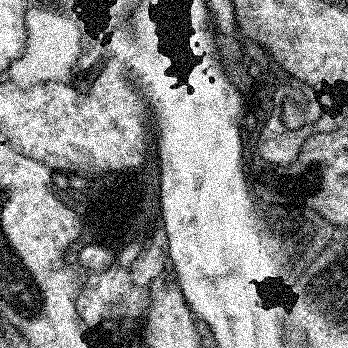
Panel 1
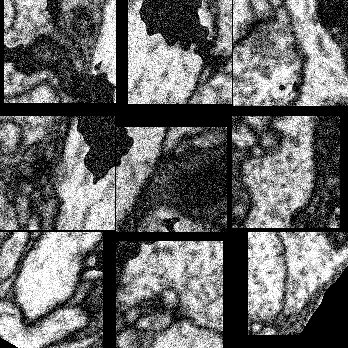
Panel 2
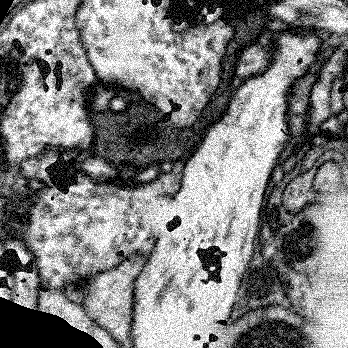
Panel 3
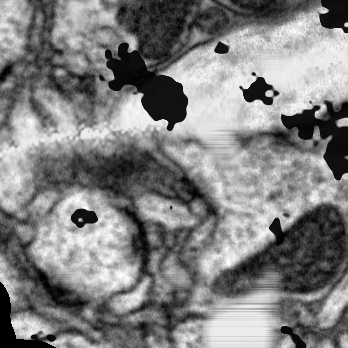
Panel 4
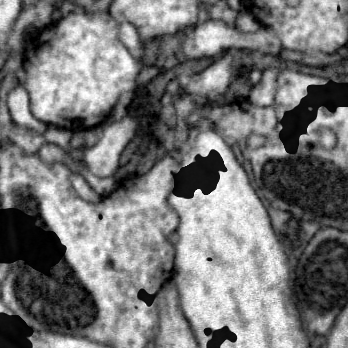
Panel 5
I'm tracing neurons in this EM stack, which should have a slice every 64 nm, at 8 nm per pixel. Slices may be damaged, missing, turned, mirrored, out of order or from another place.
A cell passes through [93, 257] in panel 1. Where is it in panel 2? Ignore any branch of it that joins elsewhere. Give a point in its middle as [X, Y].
[240, 133]

